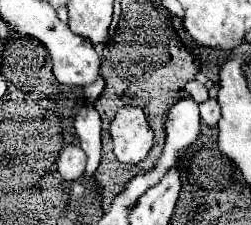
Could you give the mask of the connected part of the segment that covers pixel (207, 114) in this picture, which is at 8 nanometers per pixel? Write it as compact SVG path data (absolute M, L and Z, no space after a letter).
M205 100L205 102L201 102L199 104L199 112L201 112L201 118L203 118L203 122L207 126L217 126L219 116L221 116L217 100Z

